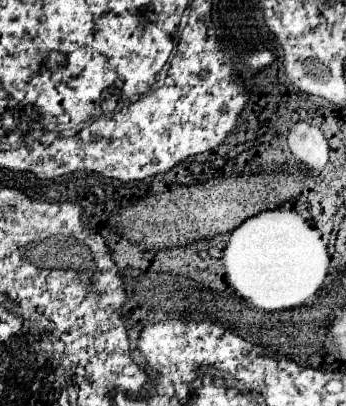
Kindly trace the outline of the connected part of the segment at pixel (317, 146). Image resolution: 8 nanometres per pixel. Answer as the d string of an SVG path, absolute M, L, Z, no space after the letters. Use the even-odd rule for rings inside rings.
M297 122L291 126L287 136L289 148L309 170L321 170L329 162L329 144L317 126Z

